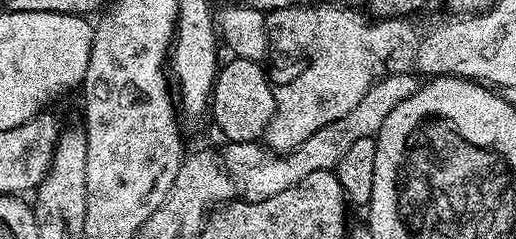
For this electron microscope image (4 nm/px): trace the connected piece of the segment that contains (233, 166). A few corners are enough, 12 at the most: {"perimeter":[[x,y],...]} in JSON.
{"perimeter":[[380,77],[353,112],[287,154],[227,142],[222,163],[242,201],[269,200],[312,172],[334,171],[357,140],[421,85]]}

